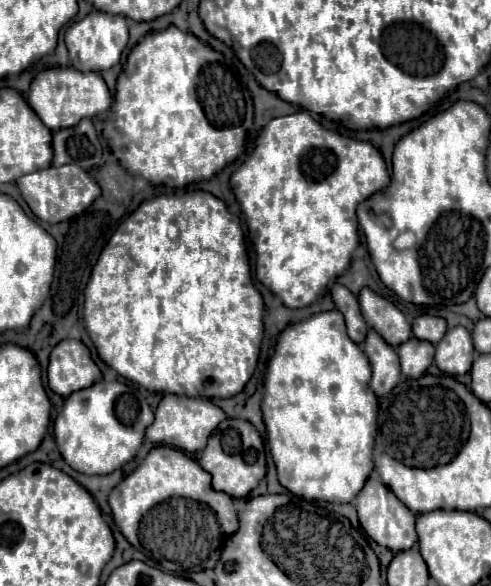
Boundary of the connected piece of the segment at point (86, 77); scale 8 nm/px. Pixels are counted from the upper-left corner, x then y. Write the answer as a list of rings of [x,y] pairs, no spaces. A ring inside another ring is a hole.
[[[68,66],[40,72],[32,82],[28,104],[34,110],[34,114],[44,122],[46,128],[60,130],[76,126],[82,118],[94,118],[96,114],[106,112],[112,104],[112,96],[98,72],[78,72]]]

